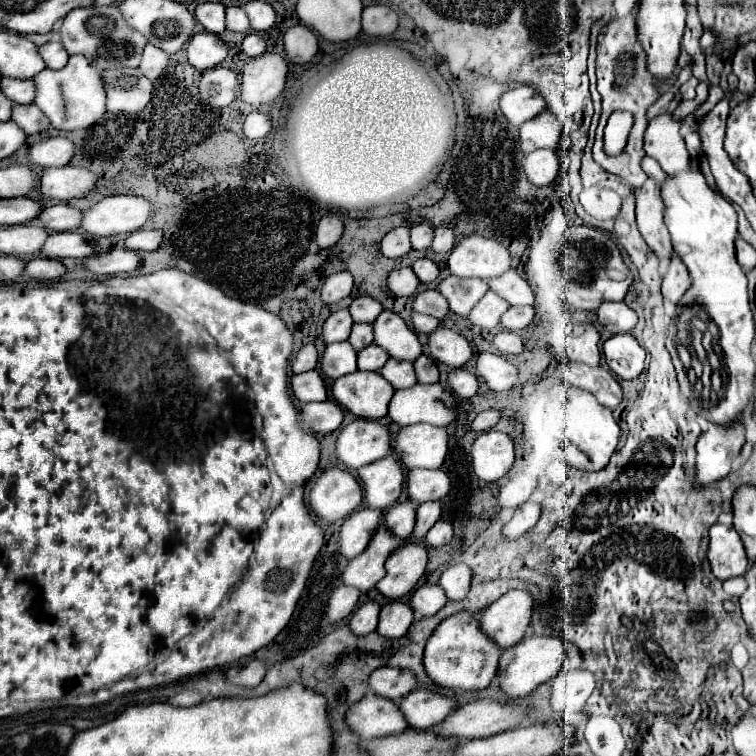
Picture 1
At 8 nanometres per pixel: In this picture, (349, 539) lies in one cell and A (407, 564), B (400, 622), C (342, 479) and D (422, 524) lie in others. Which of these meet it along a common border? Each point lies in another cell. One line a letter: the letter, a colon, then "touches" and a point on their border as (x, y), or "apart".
A: apart
B: apart
C: touches (349, 514)
D: apart

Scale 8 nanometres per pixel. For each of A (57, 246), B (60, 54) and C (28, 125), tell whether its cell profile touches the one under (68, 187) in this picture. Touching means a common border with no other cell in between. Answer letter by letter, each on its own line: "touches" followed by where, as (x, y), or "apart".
A: apart
B: apart
C: apart

